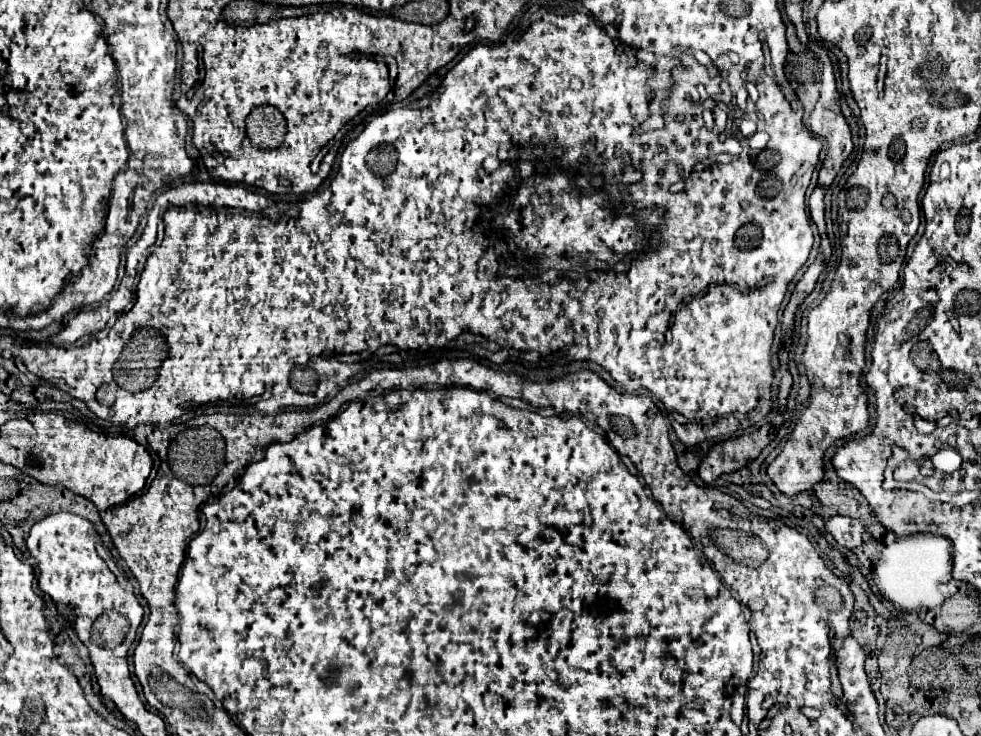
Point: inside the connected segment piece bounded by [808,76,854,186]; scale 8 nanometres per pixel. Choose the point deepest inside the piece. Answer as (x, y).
(826, 120)

